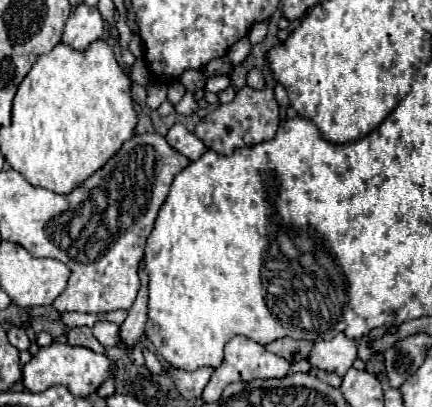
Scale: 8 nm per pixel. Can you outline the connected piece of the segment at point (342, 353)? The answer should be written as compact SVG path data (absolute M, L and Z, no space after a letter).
M339 333L331 341L317 341L309 355L311 367L327 373L337 373L339 377L343 377L351 369L355 359L357 343L353 339L347 339L343 333Z

